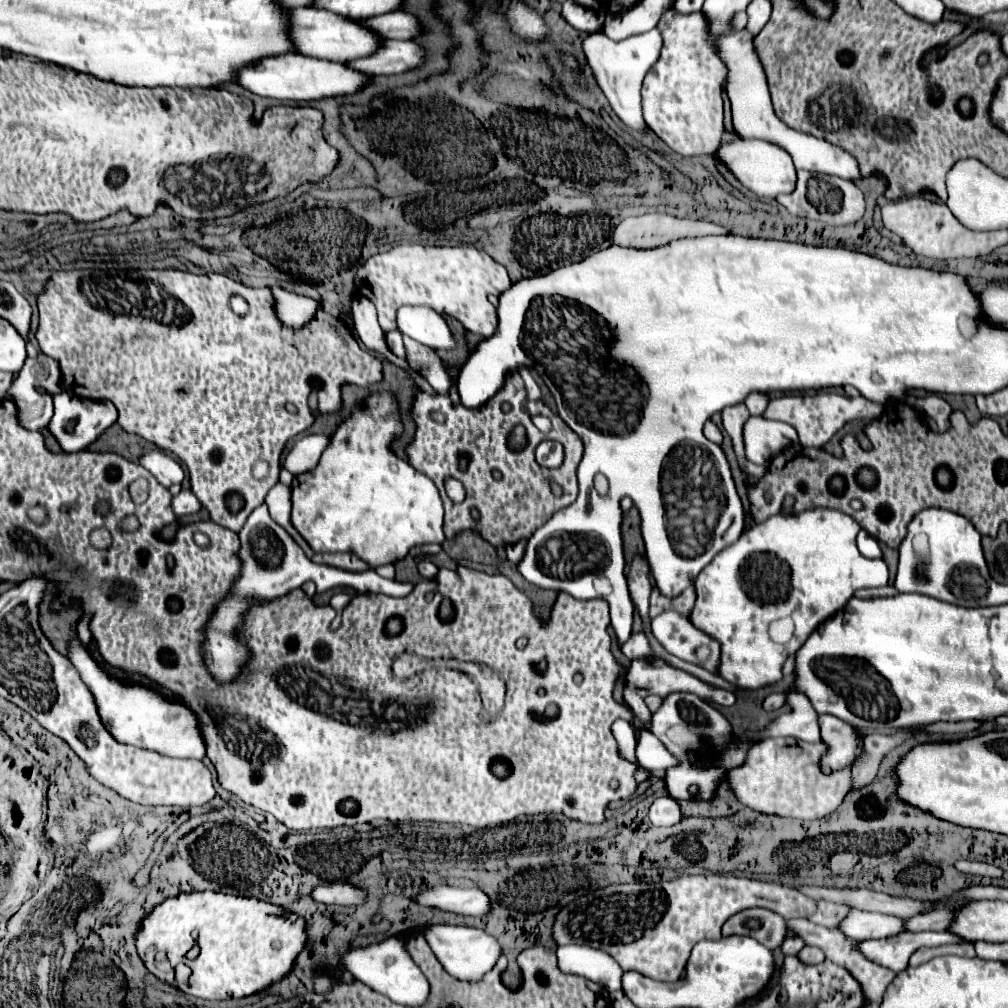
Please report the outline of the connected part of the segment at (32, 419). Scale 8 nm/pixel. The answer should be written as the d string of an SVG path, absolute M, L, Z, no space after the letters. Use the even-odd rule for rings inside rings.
M38 354L36 358L26 360L24 368L20 370L18 378L12 382L10 390L5 395L5 397L14 400L16 408L18 408L18 422L20 422L22 428L42 430L50 422L48 416L52 414L52 396L54 396L54 392L62 392L60 380L62 380L60 366L50 356Z

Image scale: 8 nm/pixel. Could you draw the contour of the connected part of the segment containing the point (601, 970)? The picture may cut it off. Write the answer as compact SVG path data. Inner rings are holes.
M568 944L568 946L558 946L556 956L562 972L584 976L592 982L602 984L610 992L622 990L624 972L616 964L616 960L612 960L612 956L608 956L606 952L580 944Z

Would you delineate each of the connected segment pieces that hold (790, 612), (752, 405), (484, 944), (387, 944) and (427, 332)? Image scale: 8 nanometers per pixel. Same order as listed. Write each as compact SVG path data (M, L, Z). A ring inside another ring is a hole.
M814 508L794 516L776 514L762 524L754 524L734 544L724 548L720 556L714 556L712 564L708 564L694 580L698 598L690 614L690 622L722 644L718 672L724 680L746 690L758 690L780 682L786 658L790 654L796 654L808 640L808 636L820 624L824 624L824 620L832 618L838 610L842 610L856 590L888 584L886 562L864 558L856 548L858 532L860 524L838 510ZM784 616L790 616L796 628L790 642L778 644L770 638L768 626Z
M754 392L754 394L750 394L750 396L744 400L744 404L748 406L748 410L750 410L752 416L760 416L760 414L764 414L764 410L766 410L766 406L768 406L768 396Z
M438 924L438 926L424 928L424 938L426 936L428 936L428 946L432 948L438 962L442 962L444 970L460 980L480 980L488 970L494 968L498 956L502 954L496 938L484 934L484 930L478 928Z
M388 938L380 944L372 944L368 948L358 948L358 950L350 950L340 966L328 974L340 974L342 966L352 972L352 976L368 986L372 986L376 992L388 996L392 1002L396 1004L404 1004L404 1006L422 1006L426 1002L428 996L428 982L424 978L424 974L420 972L420 968L416 968L412 956L408 956L408 950L404 950L404 940L400 938Z
M402 306L396 324L402 336L410 336L430 348L454 348L454 336L446 320L426 306Z

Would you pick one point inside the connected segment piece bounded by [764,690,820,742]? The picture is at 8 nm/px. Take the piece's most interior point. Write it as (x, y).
(802, 722)

